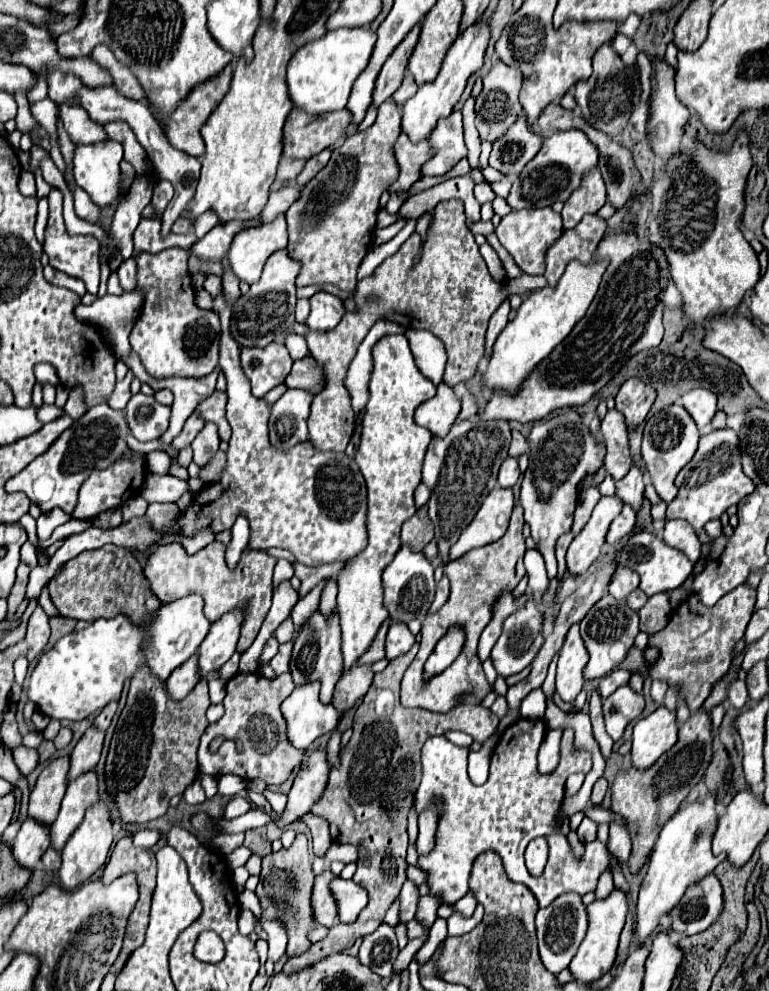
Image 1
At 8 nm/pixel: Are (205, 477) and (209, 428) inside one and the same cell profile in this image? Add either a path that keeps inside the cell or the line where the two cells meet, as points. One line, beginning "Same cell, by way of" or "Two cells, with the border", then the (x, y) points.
Two cells, with the border (201, 468), (210, 462), (211, 458), (216, 454), (216, 452), (219, 449)

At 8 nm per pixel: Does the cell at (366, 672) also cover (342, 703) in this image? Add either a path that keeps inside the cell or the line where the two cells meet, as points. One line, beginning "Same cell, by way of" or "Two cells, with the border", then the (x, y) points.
Same cell, by way of (345, 705)

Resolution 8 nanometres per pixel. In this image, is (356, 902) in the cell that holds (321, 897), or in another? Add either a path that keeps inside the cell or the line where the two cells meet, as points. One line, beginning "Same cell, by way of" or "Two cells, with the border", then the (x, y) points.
Two cells, with the border (335, 876), (335, 879), (330, 883), (329, 888), (330, 891), (333, 893), (334, 899), (337, 901), (337, 905)

